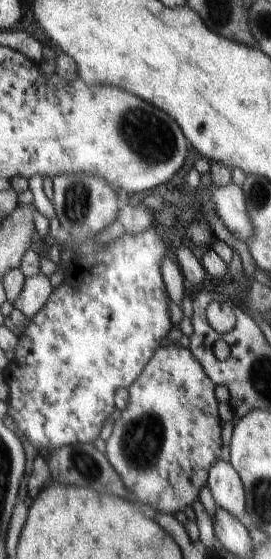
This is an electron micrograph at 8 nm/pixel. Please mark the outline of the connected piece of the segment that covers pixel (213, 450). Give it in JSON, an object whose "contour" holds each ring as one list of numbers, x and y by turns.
{"contour":[[171,344,170,346,159,347,149,359,149,362,145,365,143,372,137,377,137,380,133,384,129,385,128,393,130,394,130,401,125,410,121,411,121,417,114,422,114,431,106,441,106,448,104,455,111,463,111,466,115,468,115,472,121,476,125,486,135,492,135,496,143,502,143,504,149,504,159,513,169,513,174,515,179,511,185,510,186,506,191,505,195,498,198,497,201,487,208,481,208,472,211,465,220,458,219,454,222,448,222,428,221,422,223,419,220,416,219,406,215,398,216,384,211,382,210,378,207,378,202,364,191,354,189,349,182,347,180,344]]}

